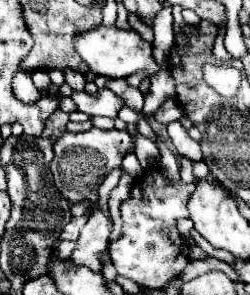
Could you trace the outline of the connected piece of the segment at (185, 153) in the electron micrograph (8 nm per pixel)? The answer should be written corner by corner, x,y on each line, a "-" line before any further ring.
179,121
169,123
169,137
179,153
179,157
187,157
191,161
199,161
201,159
201,147
197,141
193,141
187,131
181,127

